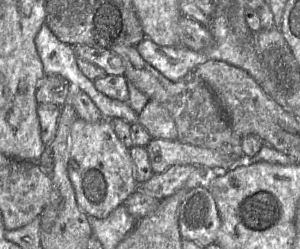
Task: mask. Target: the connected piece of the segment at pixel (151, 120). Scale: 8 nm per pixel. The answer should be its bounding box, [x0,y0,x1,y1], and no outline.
[138,100,177,140]

